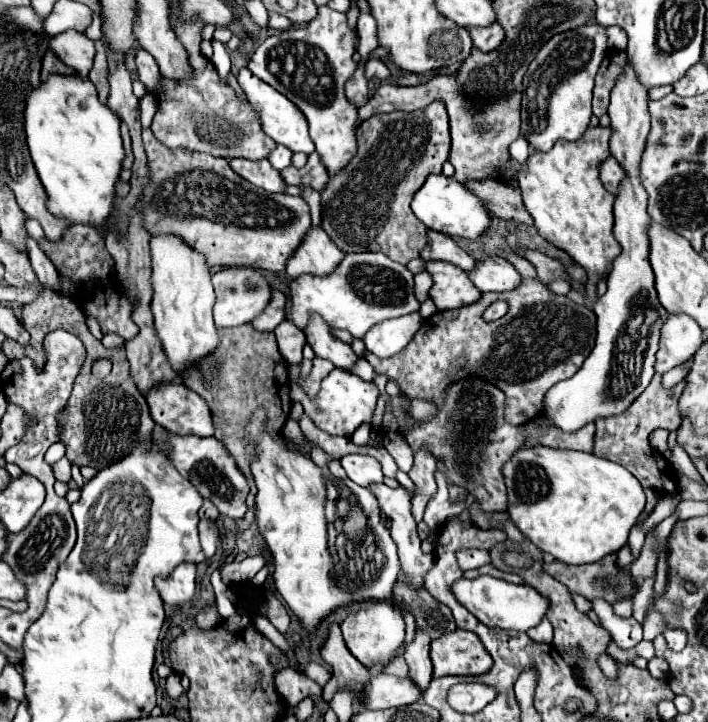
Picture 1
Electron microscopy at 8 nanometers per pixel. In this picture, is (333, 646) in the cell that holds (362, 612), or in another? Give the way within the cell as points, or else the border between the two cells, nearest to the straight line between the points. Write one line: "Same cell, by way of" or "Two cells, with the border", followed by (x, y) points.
Two cells, with the border (340, 625), (345, 645), (351, 652), (351, 655), (358, 659), (368, 670), (373, 671)

